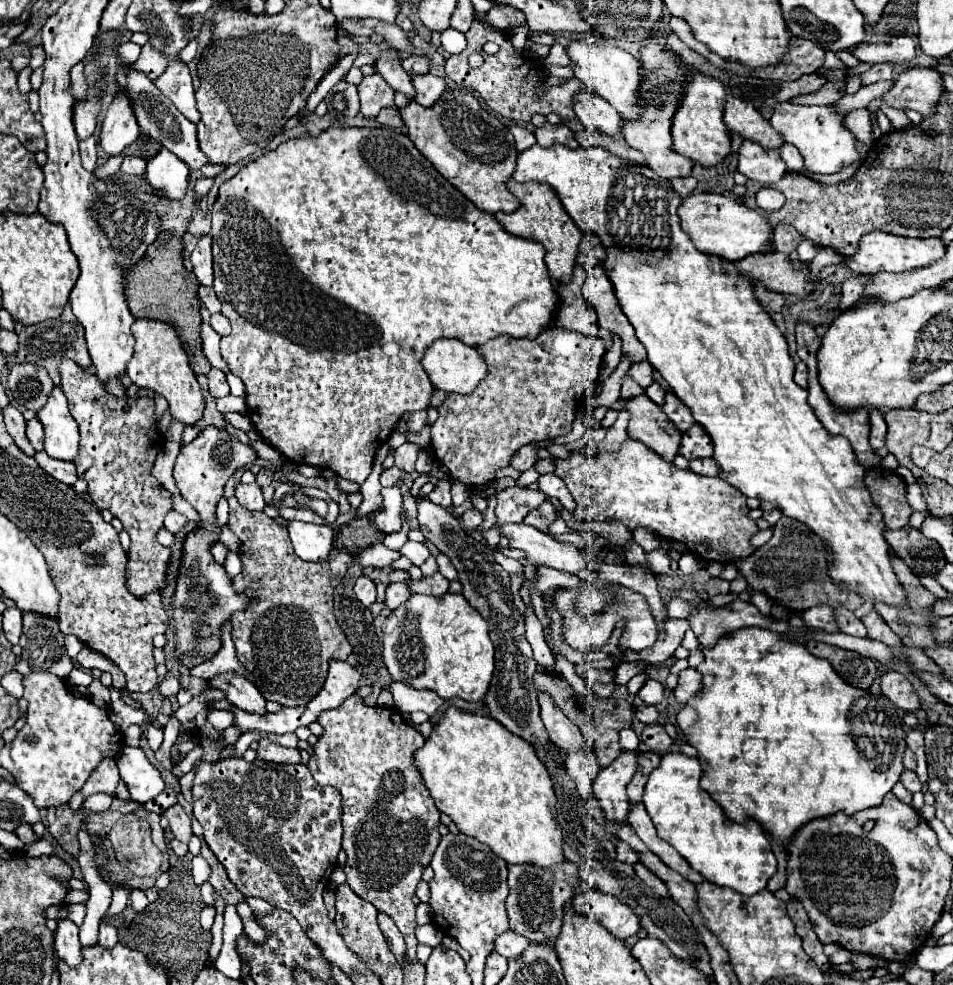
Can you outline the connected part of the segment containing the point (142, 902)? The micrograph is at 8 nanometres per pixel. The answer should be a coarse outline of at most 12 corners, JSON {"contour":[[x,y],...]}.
{"contour":[[142,890],[130,894],[132,908],[136,912],[148,906],[148,898]]}

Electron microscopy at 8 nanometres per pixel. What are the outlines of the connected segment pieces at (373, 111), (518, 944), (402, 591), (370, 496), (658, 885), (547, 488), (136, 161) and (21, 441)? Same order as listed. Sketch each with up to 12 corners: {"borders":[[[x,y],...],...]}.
{"borders":[[[380,74],[364,76],[358,86],[360,114],[376,118],[394,106],[394,90]],[[508,930],[496,938],[496,952],[518,958],[528,946],[540,944]],[[394,582],[386,588],[388,608],[398,608],[408,600],[408,584]],[[390,448],[377,450],[372,474],[360,488],[364,500],[356,517],[377,510],[383,503],[379,477]],[[636,864],[636,874],[658,896],[670,898],[666,884],[646,866]],[[556,474],[538,478],[538,490],[560,500],[568,512],[574,500]],[[126,156],[120,170],[140,176],[146,158]],[[18,408],[2,410],[10,436],[26,456],[34,456],[24,430],[26,420]]]}

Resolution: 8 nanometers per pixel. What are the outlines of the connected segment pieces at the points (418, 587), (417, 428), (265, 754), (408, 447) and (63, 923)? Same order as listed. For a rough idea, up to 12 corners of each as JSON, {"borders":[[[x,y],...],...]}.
{"borders":[[[440,572],[410,580],[412,592],[436,598],[448,592],[450,582]],[[412,412],[408,432],[418,434],[428,426],[428,416]],[[260,740],[260,760],[278,764],[300,764],[300,750]],[[414,442],[396,448],[396,466],[404,472],[414,472],[418,452]],[[60,920],[54,934],[56,958],[68,966],[82,962],[78,926]]]}

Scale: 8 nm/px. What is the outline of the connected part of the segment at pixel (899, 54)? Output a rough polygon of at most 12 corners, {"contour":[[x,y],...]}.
{"contour":[[908,36],[852,50],[863,63],[902,64],[916,56]]}

